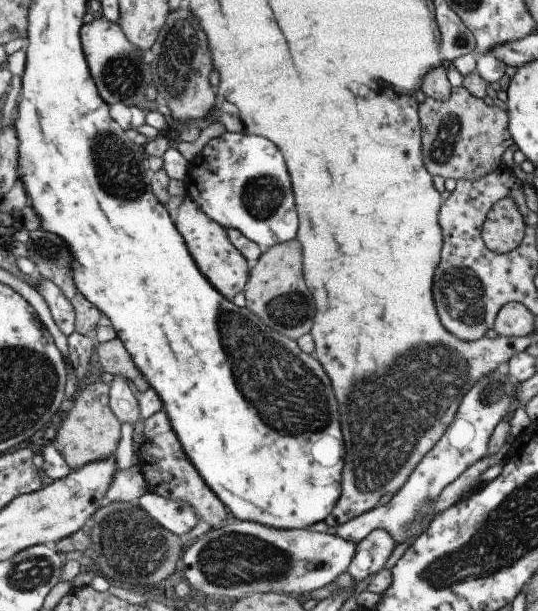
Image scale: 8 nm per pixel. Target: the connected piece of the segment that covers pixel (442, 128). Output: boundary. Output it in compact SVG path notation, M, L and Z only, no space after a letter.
M462 86L460 87L450 87L449 96L442 101L438 101L435 99L430 99L429 97L424 97L423 102L418 103L418 119L420 122L420 149L422 154L422 161L425 170L433 176L439 175L441 178L453 178L453 180L463 179L463 180L470 180L474 181L475 179L483 176L486 172L493 170L495 167L502 165L501 164L501 154L509 148L512 144L512 138L508 131L508 118L507 113L504 107L500 104L494 104L492 106L488 106L485 104L483 99L478 99L473 97L467 90L465 90Z

